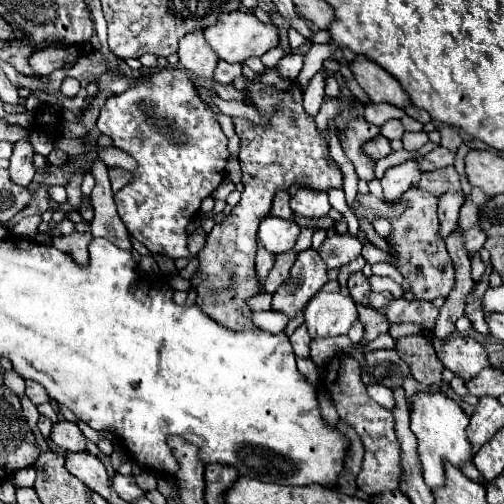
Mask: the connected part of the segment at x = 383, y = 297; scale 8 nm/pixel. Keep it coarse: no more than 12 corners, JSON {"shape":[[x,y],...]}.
{"shape":[[389,291],[371,293],[371,307],[383,309],[393,295]]}

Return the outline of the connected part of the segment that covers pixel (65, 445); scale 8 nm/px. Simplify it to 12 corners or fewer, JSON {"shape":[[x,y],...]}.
{"shape":[[57,421],[49,439],[65,451],[85,451],[85,437],[71,421]]}

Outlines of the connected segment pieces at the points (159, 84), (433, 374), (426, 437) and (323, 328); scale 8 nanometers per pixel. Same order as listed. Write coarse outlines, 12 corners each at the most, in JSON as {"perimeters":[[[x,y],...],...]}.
{"perimeters":[[[187,71],[109,97],[97,127],[139,163],[129,235],[191,259],[227,137]],[[423,335],[395,341],[423,385],[441,383],[443,363]],[[419,391],[411,431],[425,483],[469,461],[469,417],[443,393]],[[319,291],[305,307],[311,339],[345,335],[357,307]]]}

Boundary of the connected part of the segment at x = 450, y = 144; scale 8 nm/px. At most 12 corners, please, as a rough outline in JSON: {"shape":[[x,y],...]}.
{"shape":[[449,125],[439,129],[439,145],[457,151],[463,143],[459,133]]}

